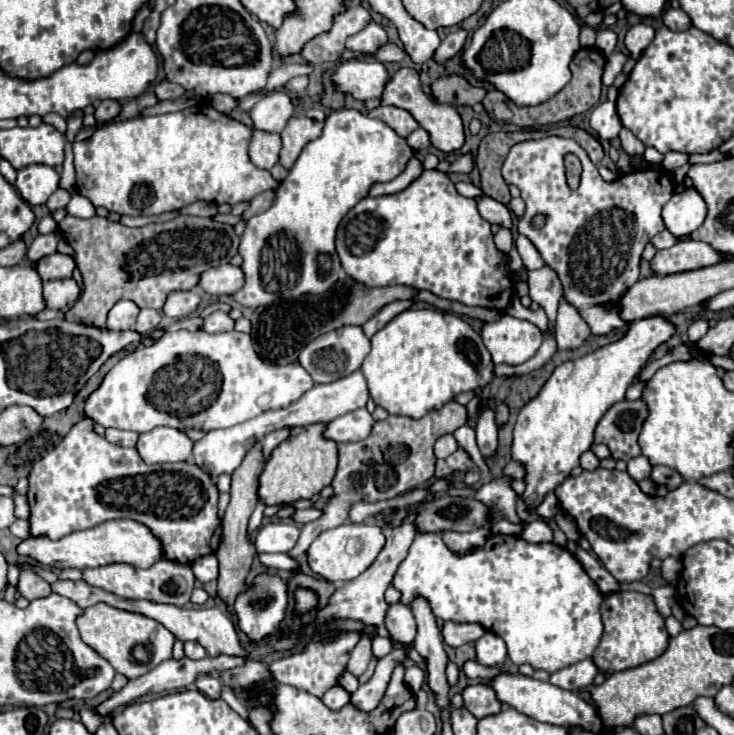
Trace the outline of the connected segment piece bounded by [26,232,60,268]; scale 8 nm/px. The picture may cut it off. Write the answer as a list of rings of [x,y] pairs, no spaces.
[[[56,232],[46,234],[46,236],[36,236],[36,240],[32,242],[32,246],[28,248],[28,254],[26,254],[28,264],[30,264],[32,268],[36,268],[36,262],[38,262],[42,256],[54,254],[58,240],[60,240],[60,236],[58,236]]]

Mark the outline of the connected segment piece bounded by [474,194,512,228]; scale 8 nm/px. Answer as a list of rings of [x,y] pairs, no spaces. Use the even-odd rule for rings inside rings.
[[[482,194],[478,198],[474,198],[478,204],[478,212],[484,220],[488,220],[490,224],[500,224],[500,226],[512,226],[512,218],[510,218],[510,210],[506,204]]]

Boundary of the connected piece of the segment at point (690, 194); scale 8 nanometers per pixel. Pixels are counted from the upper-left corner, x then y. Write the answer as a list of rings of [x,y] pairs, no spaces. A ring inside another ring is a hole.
[[[696,190],[674,194],[662,208],[666,228],[676,238],[688,238],[706,218],[706,202]]]

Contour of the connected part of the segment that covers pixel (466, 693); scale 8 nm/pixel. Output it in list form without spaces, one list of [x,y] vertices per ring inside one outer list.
[[[476,684],[476,686],[468,686],[462,690],[462,698],[466,708],[476,716],[476,718],[484,718],[490,714],[500,712],[502,704],[498,702],[494,690],[486,684]]]

